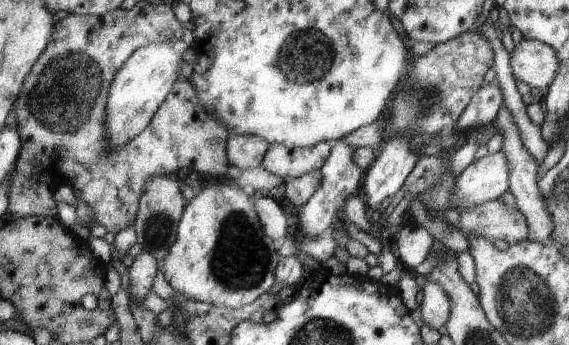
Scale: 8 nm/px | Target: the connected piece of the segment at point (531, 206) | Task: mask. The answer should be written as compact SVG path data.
M507 106L501 107L497 117L495 117L494 126L497 128L497 131L501 133L501 137L505 139L503 141L503 147L501 151L505 153L507 157L507 163L509 163L509 189L508 191L516 199L516 208L525 215L527 219L527 225L529 225L529 237L531 241L537 243L547 244L551 241L551 233L553 233L553 221L551 221L551 216L549 211L547 211L547 203L545 203L545 198L541 195L539 191L539 184L537 181L537 168L538 163L533 159L533 155L527 151L527 148L523 145L521 139L520 131L513 121L513 115L511 115L511 110L507 109Z

